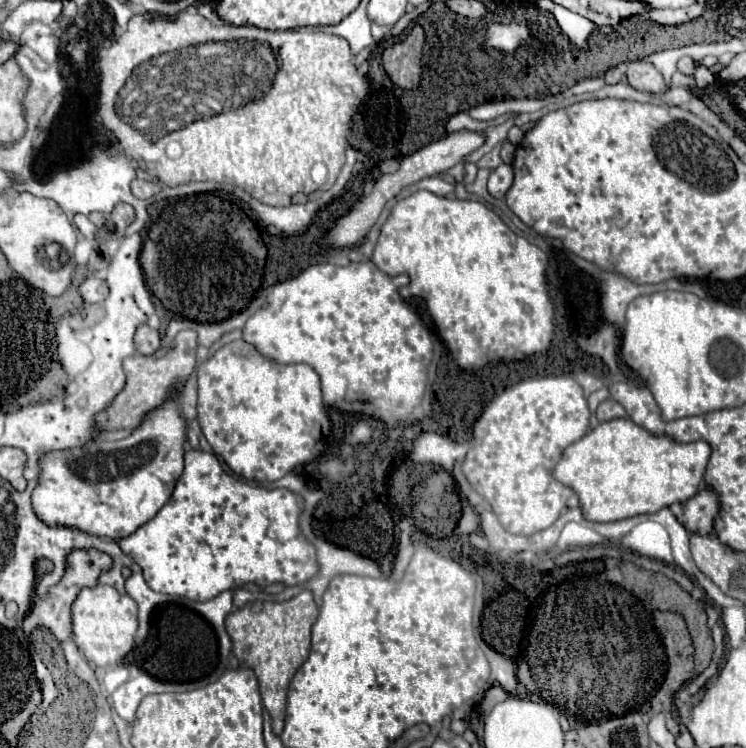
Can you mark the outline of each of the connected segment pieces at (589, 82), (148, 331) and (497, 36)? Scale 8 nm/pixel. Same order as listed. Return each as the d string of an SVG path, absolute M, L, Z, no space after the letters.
M584 79L578 85L574 85L570 89L570 95L578 95L578 93L588 93L588 91L598 91L604 85L604 79Z
M140 325L136 329L134 335L134 343L136 343L136 351L142 355L152 355L158 347L160 347L160 335L156 329L152 329L150 325Z
M488 23L488 31L486 31L486 39L482 43L482 47L490 47L490 49L498 49L502 53L510 53L514 55L520 47L524 47L530 39L530 27L528 25L520 25L520 23Z

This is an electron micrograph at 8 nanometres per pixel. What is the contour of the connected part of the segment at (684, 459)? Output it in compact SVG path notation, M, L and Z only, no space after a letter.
M612 419L606 423L600 423L590 433L586 433L576 443L568 445L556 463L552 475L566 487L570 487L578 499L580 509L586 521L618 521L642 513L656 513L662 507L668 507L672 503L682 503L690 497L694 497L704 481L706 463L710 459L710 445L706 441L694 441L694 443L676 443L670 437L654 437L630 419Z

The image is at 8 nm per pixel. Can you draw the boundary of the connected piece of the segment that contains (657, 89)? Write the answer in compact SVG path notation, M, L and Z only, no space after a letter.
M634 61L626 65L626 77L630 87L638 89L638 91L646 91L646 93L664 93L666 91L666 83L664 77L656 71L656 67L648 61Z

